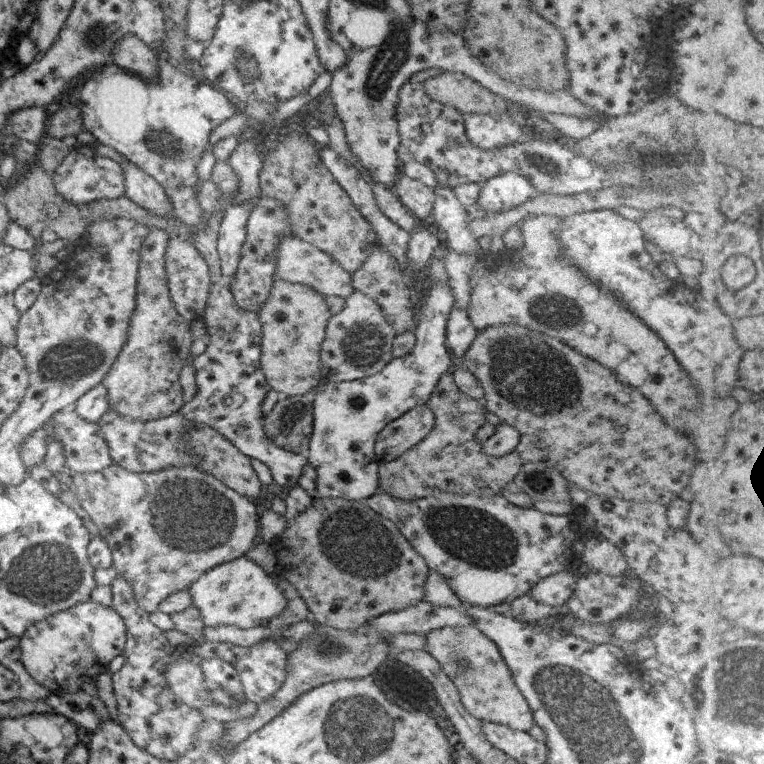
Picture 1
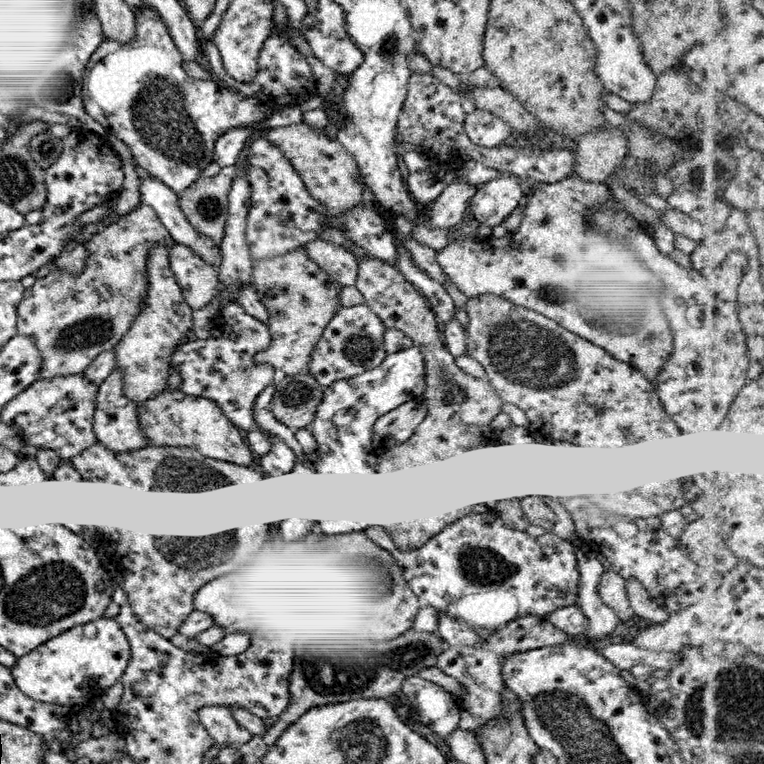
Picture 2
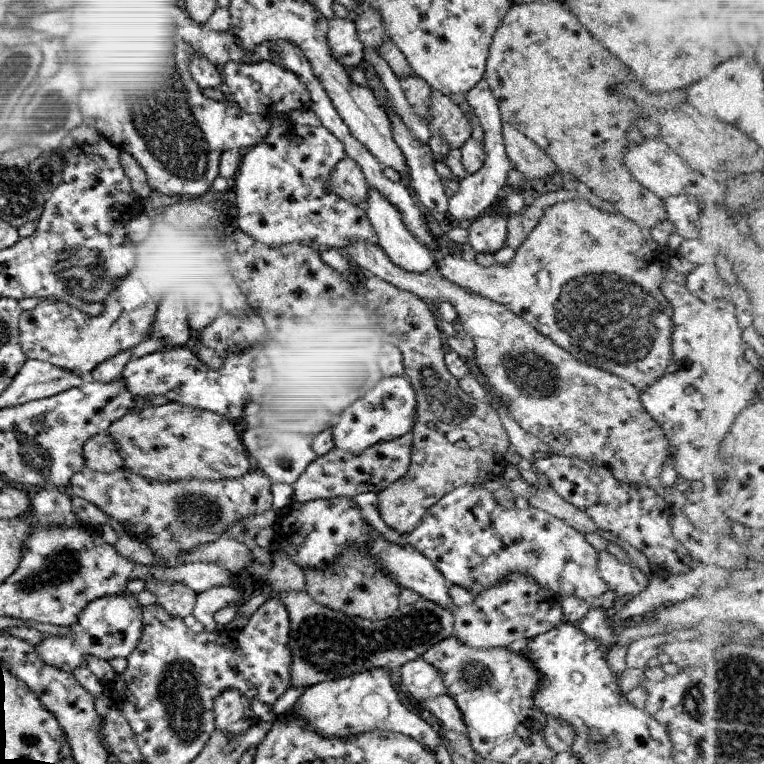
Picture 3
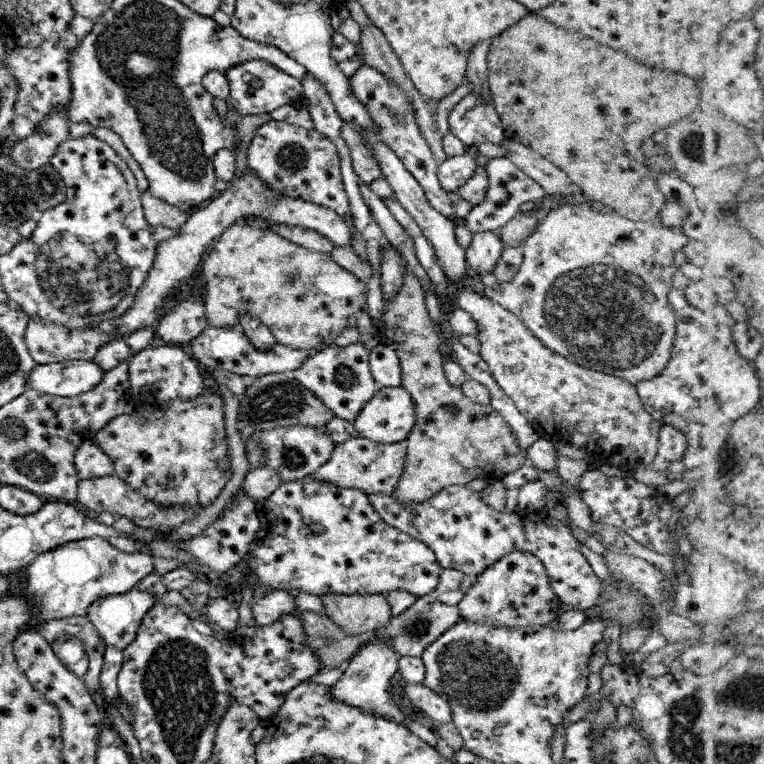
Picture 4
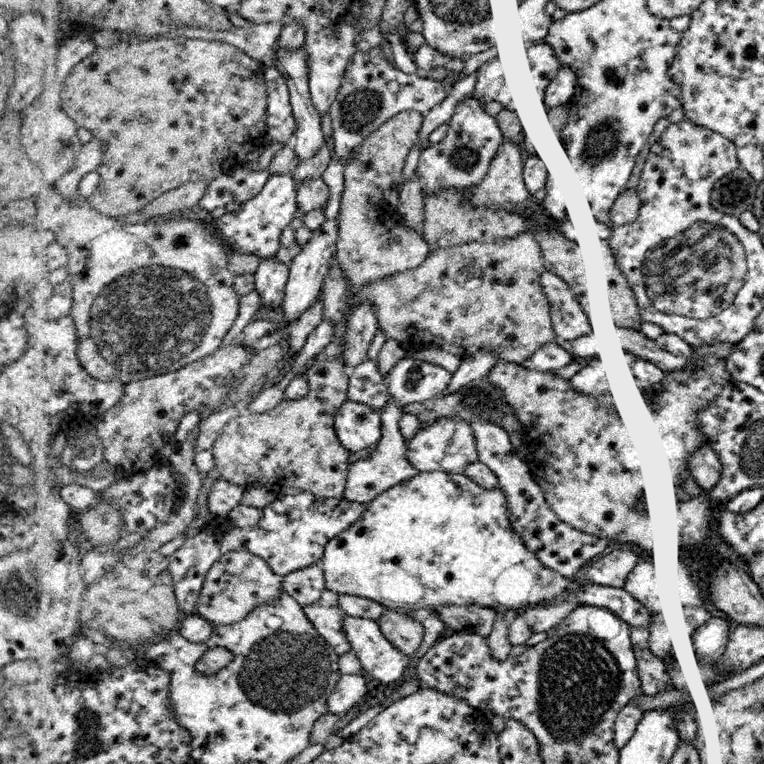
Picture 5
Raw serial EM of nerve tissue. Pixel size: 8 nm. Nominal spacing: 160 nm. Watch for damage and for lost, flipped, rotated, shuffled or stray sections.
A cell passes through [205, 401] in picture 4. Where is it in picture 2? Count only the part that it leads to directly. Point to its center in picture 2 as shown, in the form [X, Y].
[172, 420]

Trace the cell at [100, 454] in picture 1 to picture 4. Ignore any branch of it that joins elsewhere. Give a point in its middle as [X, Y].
[30, 444]

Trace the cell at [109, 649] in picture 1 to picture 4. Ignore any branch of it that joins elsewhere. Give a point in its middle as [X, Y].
[116, 619]

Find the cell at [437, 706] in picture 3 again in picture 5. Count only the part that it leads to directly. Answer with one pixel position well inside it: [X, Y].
[349, 689]

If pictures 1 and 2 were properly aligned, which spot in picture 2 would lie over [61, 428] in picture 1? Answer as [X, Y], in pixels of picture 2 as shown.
[61, 409]

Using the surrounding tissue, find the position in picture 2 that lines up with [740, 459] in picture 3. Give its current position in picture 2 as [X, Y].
[740, 478]

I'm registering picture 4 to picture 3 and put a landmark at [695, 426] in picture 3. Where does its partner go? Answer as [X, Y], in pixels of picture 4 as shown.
[695, 426]

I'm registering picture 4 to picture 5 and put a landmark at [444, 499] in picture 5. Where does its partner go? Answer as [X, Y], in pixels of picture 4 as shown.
[309, 496]

